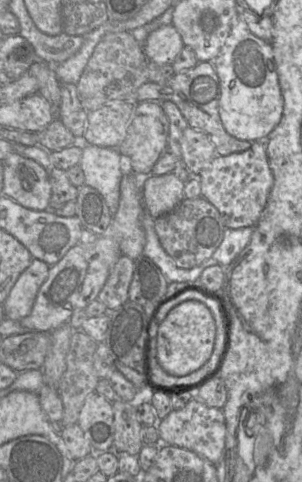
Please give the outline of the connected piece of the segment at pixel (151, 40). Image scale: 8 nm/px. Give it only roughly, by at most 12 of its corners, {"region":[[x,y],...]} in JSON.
{"region":[[170,24],[143,44],[149,61],[172,65],[183,47]]}

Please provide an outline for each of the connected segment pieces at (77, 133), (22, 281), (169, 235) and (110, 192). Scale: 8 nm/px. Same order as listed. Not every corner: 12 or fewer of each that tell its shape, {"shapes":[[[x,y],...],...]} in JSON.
{"shapes":[[[60,83],[58,118],[77,139],[88,112],[77,86]],[[32,259],[2,304],[19,322],[31,312],[48,276],[44,261]],[[200,196],[155,218],[161,246],[191,269],[211,258],[226,227]],[[83,145],[85,185],[119,206],[125,157],[116,148]]]}

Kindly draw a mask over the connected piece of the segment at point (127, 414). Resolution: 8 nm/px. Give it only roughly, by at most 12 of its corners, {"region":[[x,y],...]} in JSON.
{"region":[[116,399],[113,449],[138,456],[142,424],[134,403]]}

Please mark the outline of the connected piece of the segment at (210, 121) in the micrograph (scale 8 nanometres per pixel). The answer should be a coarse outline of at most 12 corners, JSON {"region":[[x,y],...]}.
{"region":[[213,62],[162,83],[146,82],[131,101],[171,101],[188,126],[208,135],[216,155],[251,142],[230,135],[219,115]]}

